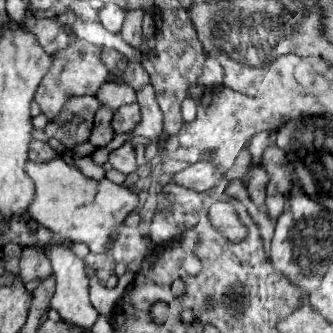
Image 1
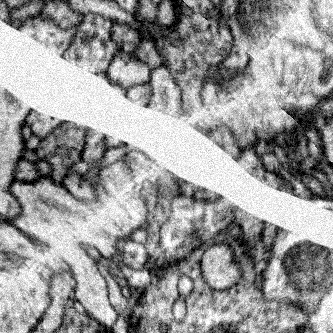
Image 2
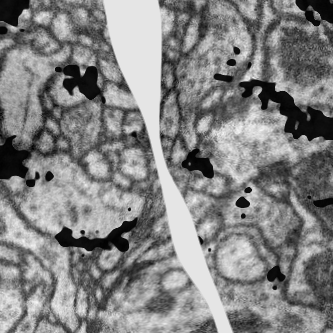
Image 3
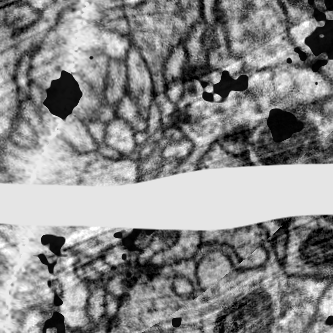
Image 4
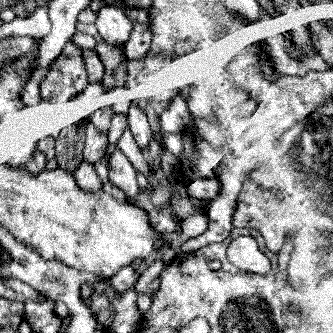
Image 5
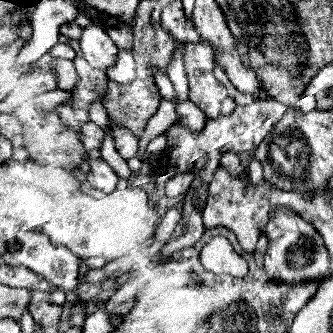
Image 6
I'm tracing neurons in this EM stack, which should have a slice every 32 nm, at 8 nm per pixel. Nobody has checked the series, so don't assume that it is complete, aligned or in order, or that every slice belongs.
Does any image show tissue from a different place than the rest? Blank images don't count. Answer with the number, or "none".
none

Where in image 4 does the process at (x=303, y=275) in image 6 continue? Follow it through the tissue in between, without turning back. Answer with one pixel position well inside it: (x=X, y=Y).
(x=318, y=247)

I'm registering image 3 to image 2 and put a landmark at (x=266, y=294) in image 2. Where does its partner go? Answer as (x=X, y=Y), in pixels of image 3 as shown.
(x=288, y=295)

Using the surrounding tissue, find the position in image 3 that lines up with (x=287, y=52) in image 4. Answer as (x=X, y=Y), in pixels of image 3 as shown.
(x=331, y=97)

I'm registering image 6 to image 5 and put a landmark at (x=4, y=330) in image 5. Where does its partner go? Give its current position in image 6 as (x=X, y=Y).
(x=7, y=317)

